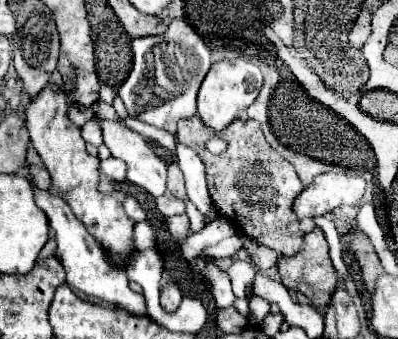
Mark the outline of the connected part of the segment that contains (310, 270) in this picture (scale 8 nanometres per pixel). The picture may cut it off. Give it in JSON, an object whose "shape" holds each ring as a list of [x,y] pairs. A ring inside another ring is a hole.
{"shape":[[[314,228],[312,232],[308,232],[304,236],[304,244],[302,244],[302,248],[300,248],[300,252],[296,256],[280,258],[278,260],[278,268],[280,268],[282,284],[286,288],[292,288],[292,290],[302,292],[306,298],[310,298],[310,302],[316,308],[324,308],[324,306],[330,304],[330,296],[336,290],[338,276],[336,276],[336,270],[334,270],[332,260],[328,256],[328,242],[326,242],[324,232],[320,228]]]}

